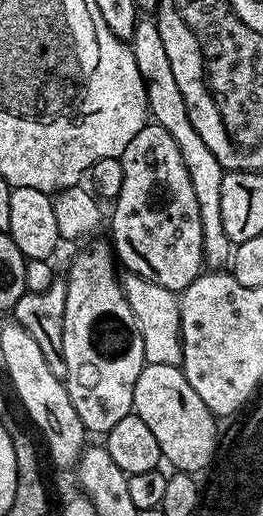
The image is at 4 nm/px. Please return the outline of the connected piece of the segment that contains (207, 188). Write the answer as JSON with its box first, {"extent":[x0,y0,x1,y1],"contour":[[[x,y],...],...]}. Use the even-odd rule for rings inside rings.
{"extent":[129,19,233,267],"contour":[[[140,19],[129,38],[129,48],[135,60],[134,72],[143,78],[143,84],[147,86],[147,108],[154,124],[165,127],[165,131],[173,135],[173,139],[179,144],[181,159],[185,159],[185,171],[189,171],[193,195],[197,195],[201,211],[204,262],[211,267],[226,266],[230,262],[233,246],[229,235],[225,235],[225,227],[221,223],[221,179],[225,170],[217,161],[217,155],[213,155],[213,151],[205,147],[205,139],[197,135],[189,119],[181,87],[177,87],[177,78],[173,76],[173,67],[169,63],[169,55],[165,52],[165,43],[161,43],[158,24],[154,20]]]}

